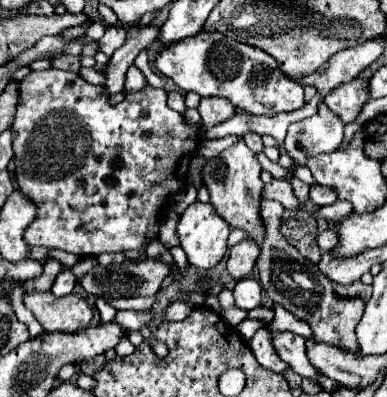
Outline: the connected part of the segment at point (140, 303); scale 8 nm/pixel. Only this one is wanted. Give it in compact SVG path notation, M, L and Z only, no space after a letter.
M128 298L128 300L108 300L116 310L148 310L154 304L154 298Z

